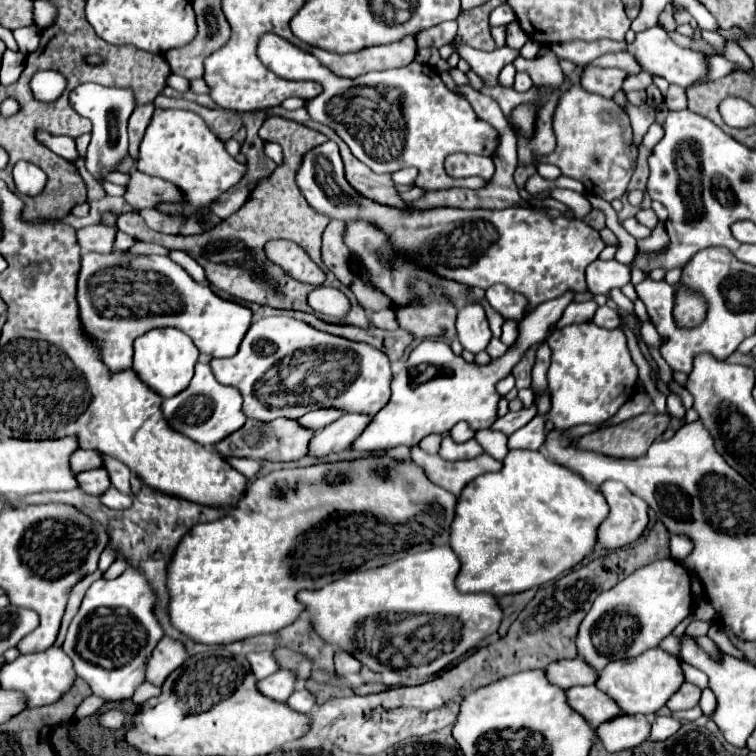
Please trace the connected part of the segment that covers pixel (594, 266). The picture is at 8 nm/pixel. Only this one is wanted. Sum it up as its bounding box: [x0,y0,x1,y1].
[586,260,630,294]

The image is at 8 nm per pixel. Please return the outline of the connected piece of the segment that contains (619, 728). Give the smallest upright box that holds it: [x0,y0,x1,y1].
[596,714,652,752]

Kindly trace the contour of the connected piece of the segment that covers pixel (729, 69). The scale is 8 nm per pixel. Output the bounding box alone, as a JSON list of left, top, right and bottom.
[710,56,742,80]

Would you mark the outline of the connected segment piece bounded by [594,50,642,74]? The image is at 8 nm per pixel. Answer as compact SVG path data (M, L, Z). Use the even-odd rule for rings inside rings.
M626 50L602 54L602 56L596 58L594 64L596 64L596 66L602 66L602 68L608 68L608 66L622 68L622 70L626 70L628 74L638 74L638 72L642 72L642 66L640 66L640 64L636 62L636 58L632 58L632 54L628 54Z

